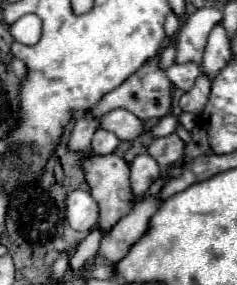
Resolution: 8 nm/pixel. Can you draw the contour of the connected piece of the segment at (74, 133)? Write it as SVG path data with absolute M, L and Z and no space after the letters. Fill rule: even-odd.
M79 116L75 126L73 126L73 130L71 130L71 136L69 136L69 142L67 142L67 150L75 152L79 156L87 154L89 146L91 146L91 136L93 136L93 132L97 128L99 128L99 122L95 118Z

